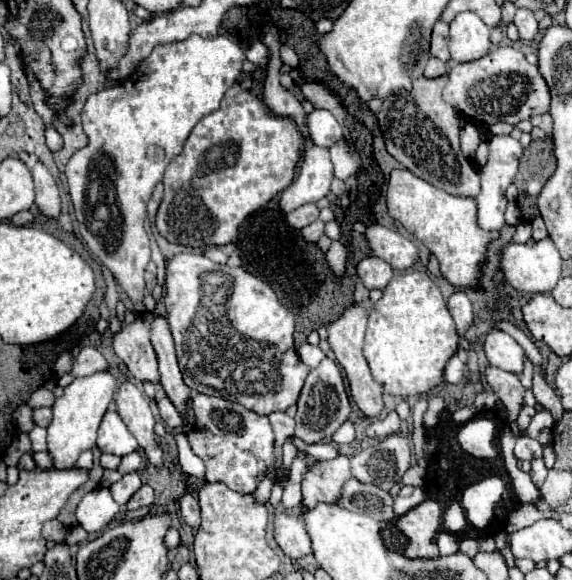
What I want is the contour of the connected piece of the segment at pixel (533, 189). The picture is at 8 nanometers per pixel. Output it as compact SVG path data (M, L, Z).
M540 139L532 141L520 159L520 169L514 179L514 185L518 187L518 207L524 221L532 221L538 215L536 197L548 177L556 169L556 159L552 155L552 139Z

